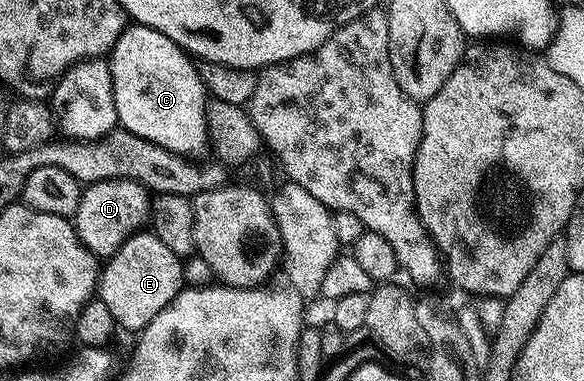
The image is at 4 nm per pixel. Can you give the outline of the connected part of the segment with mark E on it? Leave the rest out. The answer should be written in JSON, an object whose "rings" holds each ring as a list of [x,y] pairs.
{"rings":[[[152,232],[131,235],[104,263],[99,274],[99,296],[122,331],[144,330],[159,312],[163,312],[163,308],[172,304],[185,282],[182,265],[182,259]]]}

